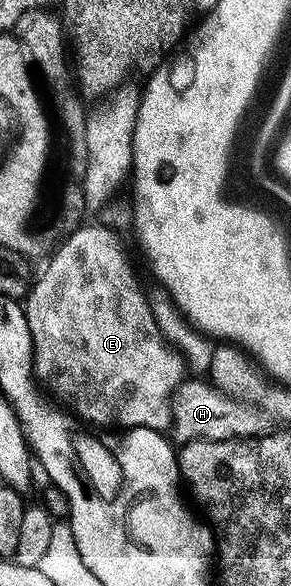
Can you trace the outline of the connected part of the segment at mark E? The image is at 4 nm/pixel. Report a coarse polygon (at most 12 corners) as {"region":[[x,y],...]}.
{"region":[[113,226],[24,300],[34,378],[91,428],[165,432],[188,375]]}

